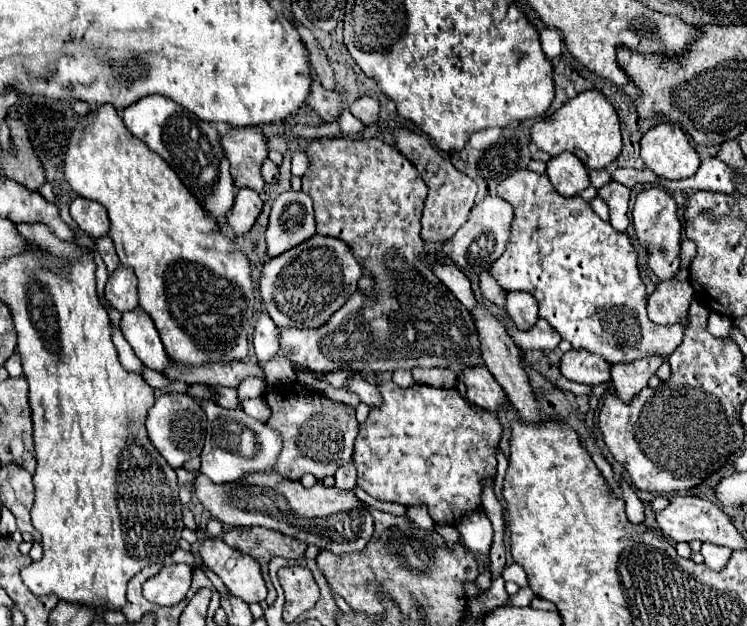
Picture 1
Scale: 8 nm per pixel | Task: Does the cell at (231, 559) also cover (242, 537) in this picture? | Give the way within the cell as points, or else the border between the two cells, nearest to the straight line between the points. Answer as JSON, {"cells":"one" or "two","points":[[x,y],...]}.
{"cells":"two","points":[[221,536],[231,548],[240,550],[255,558],[260,564],[262,575],[266,581]]}

